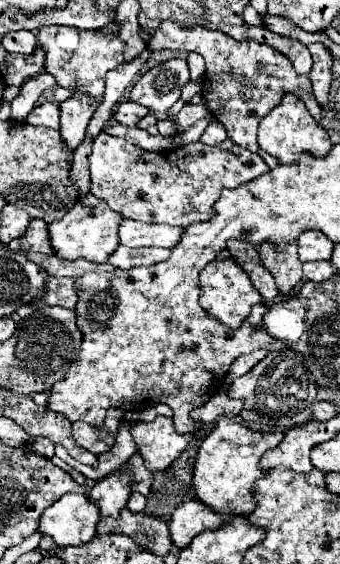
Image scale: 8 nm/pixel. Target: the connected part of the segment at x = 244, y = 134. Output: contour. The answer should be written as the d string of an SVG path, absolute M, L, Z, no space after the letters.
M162 22L152 40L148 42L152 50L186 50L186 52L198 52L206 60L206 74L202 80L202 96L206 100L206 106L210 114L224 124L228 138L250 150L258 152L256 144L256 132L260 120L280 104L284 94L298 96L312 118L322 118L322 108L314 100L312 84L308 76L298 76L292 70L292 62L278 50L272 50L268 44L258 42L238 42L232 36L216 30L204 30L202 26L180 26L178 22Z

